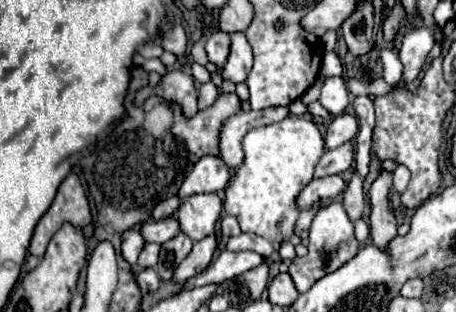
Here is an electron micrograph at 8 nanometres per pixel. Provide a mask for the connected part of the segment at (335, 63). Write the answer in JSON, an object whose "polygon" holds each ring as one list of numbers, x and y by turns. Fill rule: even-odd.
{"polygon":[[331,50,331,52,327,52,325,56,323,56,323,62,321,62,321,74,319,76,325,76,325,78,329,78,329,76,339,76,341,74,341,62,339,62,339,56]]}

